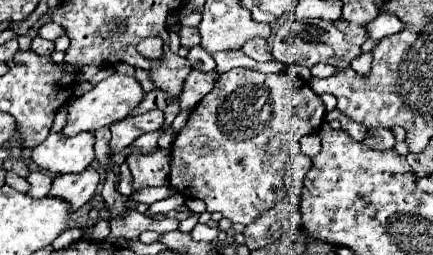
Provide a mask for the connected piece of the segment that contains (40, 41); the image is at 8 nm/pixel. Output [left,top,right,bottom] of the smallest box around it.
[32,36,54,56]

